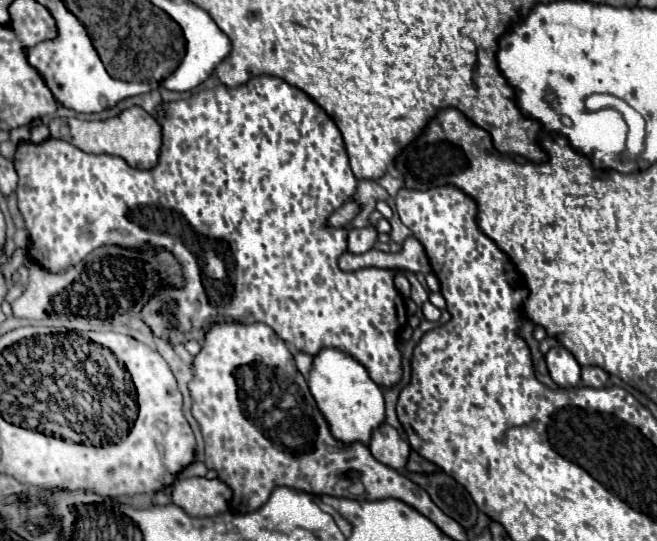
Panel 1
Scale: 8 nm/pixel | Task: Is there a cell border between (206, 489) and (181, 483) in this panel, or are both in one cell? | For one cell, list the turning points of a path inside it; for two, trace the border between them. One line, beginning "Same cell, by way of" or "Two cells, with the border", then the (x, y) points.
Same cell, by way of (197, 491)

